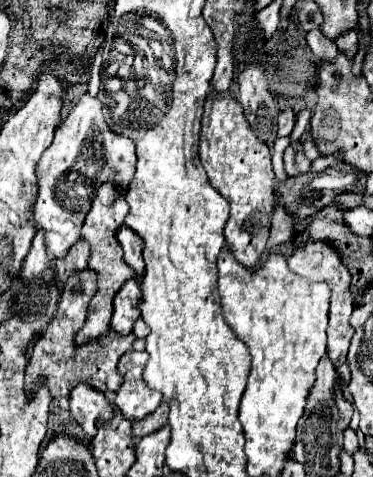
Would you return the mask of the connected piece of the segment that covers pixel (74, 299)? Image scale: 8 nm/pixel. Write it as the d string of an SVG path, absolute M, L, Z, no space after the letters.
M91 268L75 270L63 286L57 314L49 322L47 330L39 336L35 346L29 350L31 358L27 364L27 386L31 386L31 382L35 382L37 376L45 376L53 402L59 402L61 396L69 396L71 388L77 386L79 382L87 382L103 392L109 390L117 392L123 382L123 376L117 370L117 362L127 350L131 350L131 344L135 342L133 334L117 334L115 330L109 330L105 336L97 340L89 340L87 344L75 344L75 334L85 326L87 308L95 292L97 292L95 270Z

